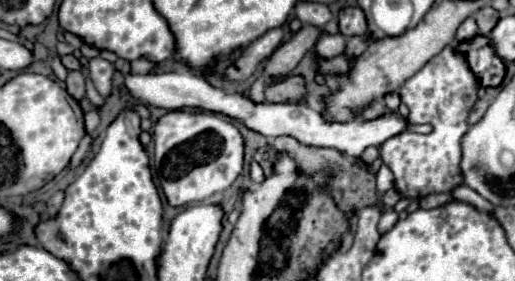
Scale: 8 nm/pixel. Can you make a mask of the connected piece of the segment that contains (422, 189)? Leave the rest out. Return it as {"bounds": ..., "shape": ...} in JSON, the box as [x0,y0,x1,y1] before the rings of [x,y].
{"bounds":[381,17,479,199],"shape":[[[469,17],[459,27],[455,41],[449,47],[445,47],[439,55],[435,55],[419,73],[409,77],[397,91],[401,103],[409,107],[407,119],[425,116],[433,127],[433,131],[428,135],[404,131],[387,139],[381,145],[381,159],[395,173],[395,189],[405,199],[421,199],[433,193],[451,193],[455,187],[463,183],[463,175],[459,173],[461,139],[463,133],[467,133],[469,129],[467,117],[477,101],[479,81],[469,69],[465,57],[455,51],[455,45],[475,35],[477,35],[477,23],[473,17]]]}

